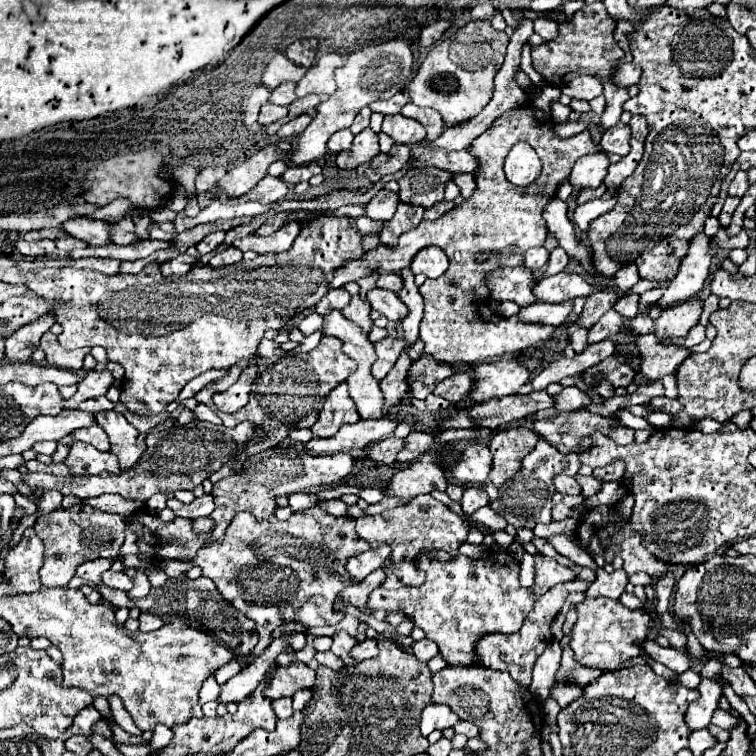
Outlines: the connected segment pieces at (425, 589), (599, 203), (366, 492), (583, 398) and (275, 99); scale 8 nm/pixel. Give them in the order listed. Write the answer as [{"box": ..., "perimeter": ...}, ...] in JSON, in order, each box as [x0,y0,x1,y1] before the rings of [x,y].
[{"box":[366,552,576,666],"perimeter":[[[502,552],[498,560],[502,562],[472,560],[462,554],[446,560],[440,556],[422,556],[422,560],[418,560],[418,570],[426,572],[426,582],[422,584],[422,588],[376,588],[374,592],[370,592],[370,600],[366,604],[370,604],[372,610],[404,612],[410,620],[416,622],[416,626],[426,632],[428,640],[438,644],[440,654],[448,662],[448,666],[474,666],[480,664],[476,644],[478,640],[482,640],[482,636],[488,636],[490,632],[518,632],[542,592],[558,582],[576,578],[570,568],[558,564],[554,558],[536,554],[534,584],[530,588],[524,588],[520,584],[520,564],[506,552]]]},{"box":[574,192,616,232],"perimeter":[[[606,192],[602,198],[596,198],[592,202],[586,202],[582,206],[576,206],[576,210],[574,210],[574,222],[576,222],[576,226],[582,232],[586,232],[588,224],[594,218],[598,218],[600,214],[608,212],[614,204],[616,204],[616,192]]]},{"box":[360,488,386,504],"perimeter":[[[364,488],[364,490],[360,492],[360,498],[364,498],[368,504],[376,504],[376,502],[382,502],[386,496],[384,496],[384,492],[378,490],[378,488]]]},{"box":[554,386,592,412],"perimeter":[[[576,386],[564,388],[562,394],[554,396],[554,400],[556,400],[554,408],[556,408],[556,410],[562,410],[562,412],[570,412],[570,410],[584,408],[584,406],[592,404],[592,398],[590,398],[584,390],[580,390],[580,388],[576,388]]]},{"box":[270,82,296,106],"perimeter":[[[286,82],[280,84],[276,90],[272,90],[270,94],[270,102],[272,104],[280,104],[280,106],[290,106],[296,100],[296,92],[294,92],[294,82]]]}]

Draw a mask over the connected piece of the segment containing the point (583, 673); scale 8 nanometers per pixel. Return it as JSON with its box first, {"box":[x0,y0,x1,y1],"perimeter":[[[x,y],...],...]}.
{"box":[558,646,602,684],"perimeter":[[[566,646],[562,652],[562,664],[558,670],[558,678],[566,678],[566,680],[574,680],[578,684],[590,684],[597,679],[602,672],[599,669],[586,668],[574,659],[572,648]]]}

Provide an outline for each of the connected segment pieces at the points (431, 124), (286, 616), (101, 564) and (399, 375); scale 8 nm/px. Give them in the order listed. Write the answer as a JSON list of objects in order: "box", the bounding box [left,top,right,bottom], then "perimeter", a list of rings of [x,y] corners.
[{"box":[402,102,444,140],"perimeter":[[[408,102],[408,104],[402,108],[402,116],[410,116],[410,118],[418,120],[418,122],[426,128],[430,140],[434,140],[436,136],[440,136],[440,132],[444,130],[442,116],[440,116],[440,112],[436,112],[434,108],[420,108],[420,106],[414,106],[412,102]]]},{"box":[192,506,370,666],"perimeter":[[[314,506],[314,508],[308,508],[306,512],[292,514],[286,522],[280,522],[276,518],[256,520],[248,512],[236,514],[236,518],[226,528],[226,536],[214,544],[202,546],[192,562],[202,568],[202,576],[210,578],[216,584],[224,600],[234,604],[234,608],[244,612],[246,618],[256,622],[260,642],[258,642],[258,648],[254,648],[254,652],[246,656],[242,664],[242,666],[248,666],[270,644],[272,630],[276,630],[282,624],[288,624],[290,620],[304,622],[310,628],[324,626],[324,624],[338,624],[344,615],[334,613],[332,608],[334,600],[338,598],[338,592],[342,592],[342,588],[354,584],[354,580],[350,580],[344,566],[354,554],[364,552],[368,548],[370,544],[366,544],[366,540],[358,540],[358,534],[354,532],[352,516],[336,518],[336,516],[324,514],[318,506]]]},{"box":[76,558,112,584],"perimeter":[[[98,558],[98,560],[90,560],[90,562],[80,564],[80,566],[76,568],[76,576],[84,578],[86,582],[100,584],[100,574],[102,574],[104,570],[108,570],[110,564],[112,564],[112,560],[102,560],[102,558]]]},{"box":[380,350,412,408],"perimeter":[[[406,350],[402,352],[402,356],[398,358],[398,362],[394,364],[394,368],[388,372],[388,376],[380,382],[380,388],[384,392],[384,400],[386,400],[386,408],[394,406],[396,402],[400,402],[408,390],[406,384],[406,376],[410,370],[412,358],[406,354]]]}]

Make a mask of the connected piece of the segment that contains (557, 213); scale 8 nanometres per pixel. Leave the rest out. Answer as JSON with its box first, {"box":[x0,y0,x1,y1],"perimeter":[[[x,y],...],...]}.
{"box":[542,198,596,274],"perimeter":[[[554,198],[554,200],[544,208],[544,212],[542,212],[542,214],[544,214],[544,220],[546,220],[546,226],[548,226],[548,230],[550,230],[552,234],[556,234],[560,246],[562,246],[570,256],[574,256],[574,258],[586,268],[586,272],[596,274],[596,272],[592,270],[592,266],[590,266],[590,248],[588,248],[586,244],[582,244],[582,242],[576,240],[576,236],[574,236],[574,226],[572,226],[572,222],[568,220],[566,210],[568,210],[566,202]]]}

